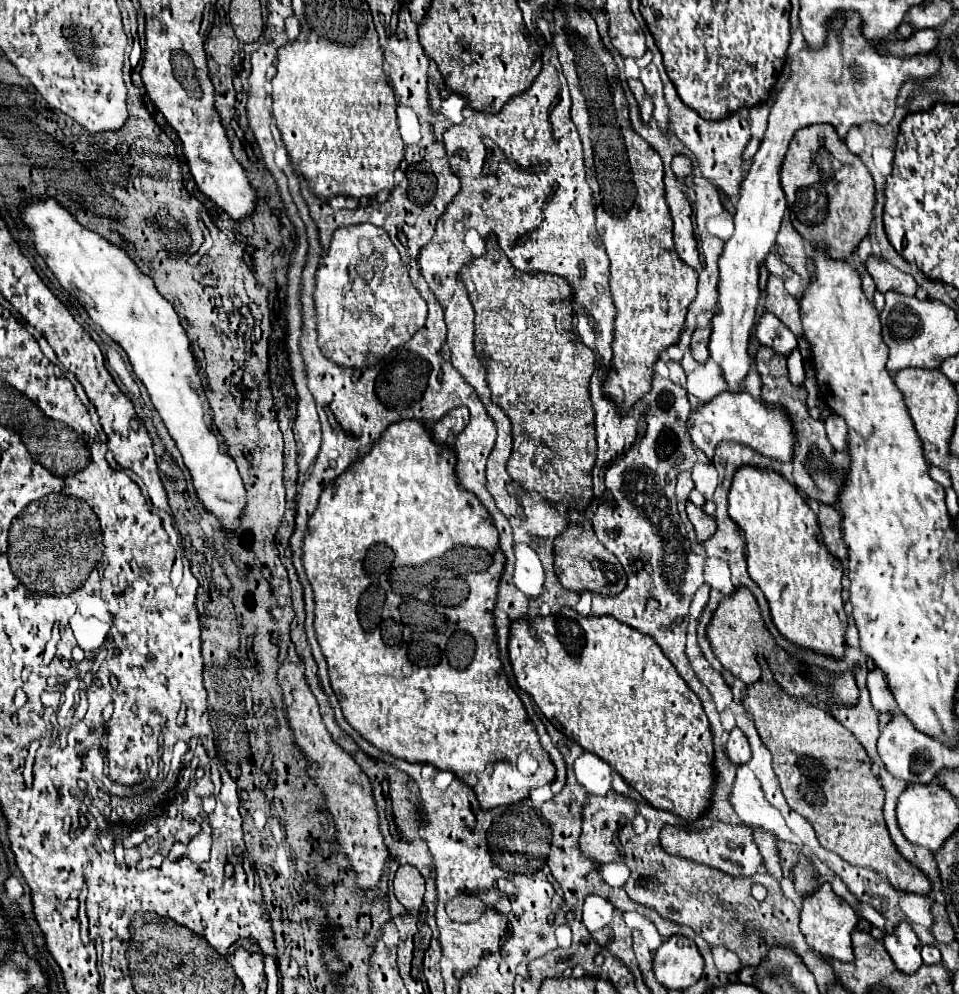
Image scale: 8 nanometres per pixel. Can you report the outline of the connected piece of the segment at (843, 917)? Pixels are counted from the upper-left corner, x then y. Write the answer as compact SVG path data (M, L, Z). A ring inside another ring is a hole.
M823 884L815 894L807 896L803 900L801 908L801 932L809 944L809 948L817 954L821 954L825 960L841 960L851 962L853 960L853 948L851 948L851 932L857 926L857 914L853 908L839 898L831 884Z

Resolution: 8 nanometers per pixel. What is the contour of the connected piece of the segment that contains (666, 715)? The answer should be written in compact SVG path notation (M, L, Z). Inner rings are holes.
M561 608L555 614L549 616L539 616L539 618L521 618L515 620L511 624L511 638L509 638L509 658L511 658L511 666L517 678L517 684L535 700L535 704L541 708L541 712L547 716L547 720L561 730L567 738L571 738L573 742L577 742L583 750L599 756L601 760L605 760L615 772L619 772L619 776L631 786L635 788L651 806L655 806L657 810L665 810L671 812L675 816L681 816L687 822L695 822L699 816L703 816L707 812L707 806L711 806L711 786L715 782L715 766L711 766L713 762L713 738L711 738L711 728L709 728L709 720L703 712L703 706L697 698L695 692L691 692L691 688L683 682L683 678L679 678L677 670L671 666L669 658L661 652L659 646L655 646L655 640L647 634L637 632L635 628L611 618L611 616L581 616L575 610L565 610ZM531 632L535 632L543 644L537 644L531 638Z

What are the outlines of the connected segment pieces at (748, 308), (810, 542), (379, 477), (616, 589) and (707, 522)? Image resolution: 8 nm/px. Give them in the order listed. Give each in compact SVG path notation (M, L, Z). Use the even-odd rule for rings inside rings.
M839 10L839 14L835 14L835 18L831 18L831 22L829 22L825 46L817 48L817 50L797 52L795 58L791 60L789 78L785 80L783 88L777 92L775 104L771 108L765 138L763 138L757 154L753 156L753 162L751 162L751 168L749 168L747 176L741 182L741 194L739 194L737 206L735 206L735 232L727 240L725 250L719 258L719 272L721 272L719 308L721 310L713 318L713 332L711 332L709 352L711 352L711 358L721 366L725 382L727 382L729 390L733 390L733 392L739 392L739 386L741 386L743 378L747 376L747 372L751 368L751 358L749 358L749 352L747 352L747 344L749 344L749 332L751 332L753 322L755 322L755 308L757 308L757 300L759 300L759 286L757 286L759 264L773 250L775 234L779 232L781 218L787 210L787 202L785 202L785 194L783 194L783 188L781 188L779 172L781 172L781 164L783 164L783 158L787 154L787 148L789 148L789 142L791 142L793 134L799 128L805 128L805 126L831 124L835 128L835 132L839 134L839 138L845 140L851 126L861 126L865 122L875 122L875 124L885 126L893 118L899 90L901 90L901 86L907 78L925 78L927 80L927 78L939 74L939 54L925 52L925 54L915 54L911 58L883 56L883 54L877 52L877 46L883 44L883 42L887 42L887 40L869 40L869 38L865 38L863 20L859 18L859 14L855 14L855 10Z
M741 466L729 490L729 516L745 532L749 576L769 600L779 632L797 646L841 658L847 628L841 598L843 566L823 546L817 516L805 498L779 472Z
M403 420L391 424L369 454L353 462L335 482L329 482L319 498L319 506L309 518L309 528L303 540L303 566L315 592L315 634L317 642L329 664L331 686L339 698L345 720L373 746L395 758L413 764L433 764L439 770L453 772L475 794L483 810L513 804L525 800L529 790L551 784L555 778L555 766L549 754L543 750L533 722L529 720L523 702L509 686L507 678L499 674L501 660L495 638L495 594L499 578L505 570L503 550L499 550L499 532L487 514L487 508L459 486L455 478L455 452L447 444L435 444L429 428L417 420Z
M589 520L583 524L569 524L567 530L555 540L555 574L567 590L597 592L617 596L625 588L625 570L613 552L601 546Z
M687 502L687 516L695 528L699 542L705 542L707 538L711 538L715 534L715 530L717 530L715 520L711 516L707 516L701 508L697 508L693 502Z

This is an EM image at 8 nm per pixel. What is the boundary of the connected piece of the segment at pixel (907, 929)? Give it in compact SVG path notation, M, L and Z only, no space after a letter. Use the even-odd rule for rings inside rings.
M901 922L899 926L893 928L893 932L885 934L883 946L893 958L895 966L905 974L913 974L923 964L921 954L919 954L921 942L907 922Z

